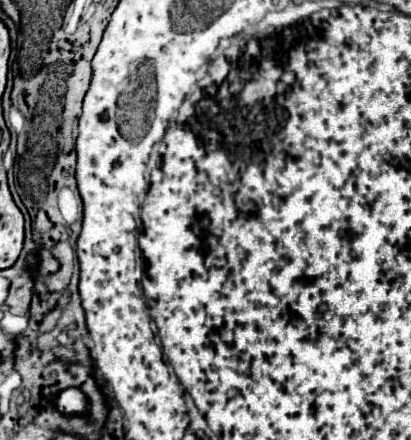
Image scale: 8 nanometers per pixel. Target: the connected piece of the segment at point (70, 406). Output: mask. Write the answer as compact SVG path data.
M69 388L69 392L61 392L57 398L55 398L55 404L57 408L69 416L69 414L85 414L87 410L87 402L85 402L85 396L81 396L81 392L77 392L77 388Z

